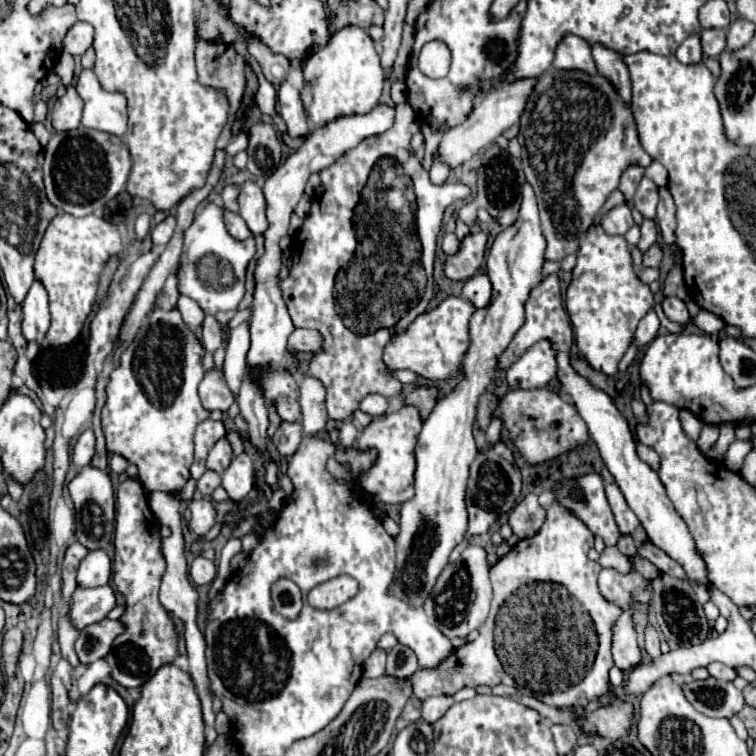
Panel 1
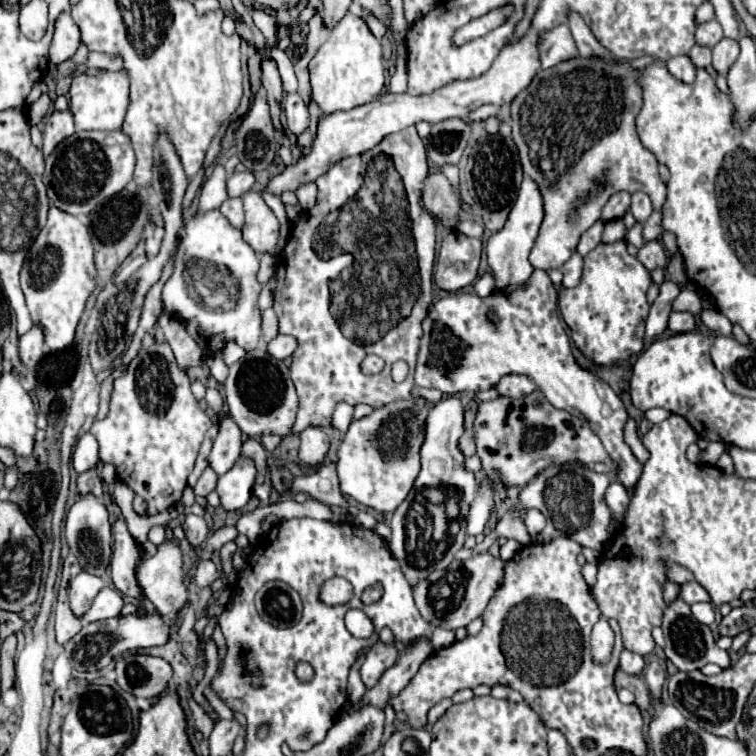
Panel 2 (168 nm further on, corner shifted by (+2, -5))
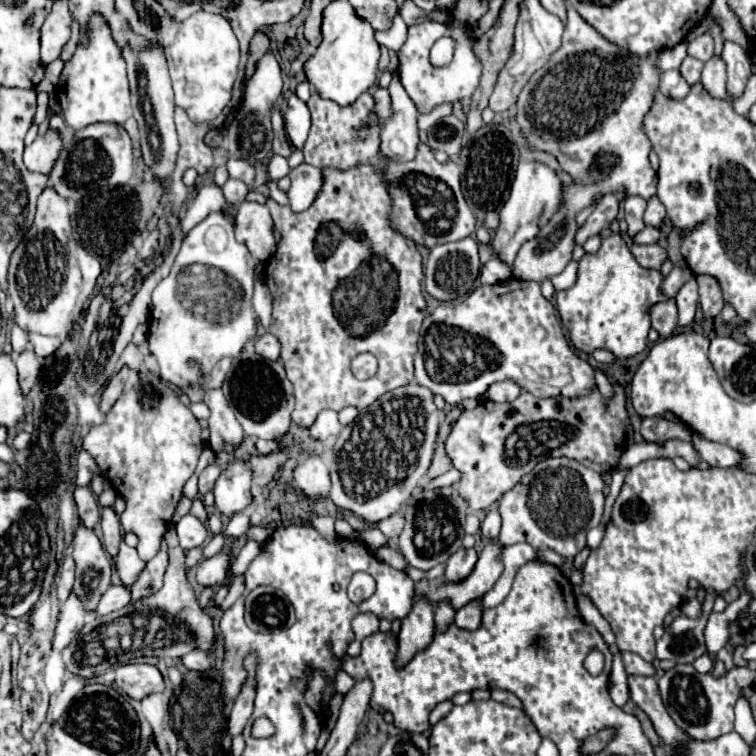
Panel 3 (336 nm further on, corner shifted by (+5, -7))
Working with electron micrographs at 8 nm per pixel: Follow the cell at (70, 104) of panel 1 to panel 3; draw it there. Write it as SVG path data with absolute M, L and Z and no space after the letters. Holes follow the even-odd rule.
M48 129L42 137L36 137L36 141L30 147L26 147L24 165L30 171L48 175L52 163L58 159L60 149L62 149L62 135L56 129Z

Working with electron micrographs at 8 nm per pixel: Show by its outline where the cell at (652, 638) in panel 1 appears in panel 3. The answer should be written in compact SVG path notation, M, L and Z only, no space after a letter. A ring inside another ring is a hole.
M630 675L628 677L628 687L630 687L630 697L632 701L652 719L656 733L662 737L662 741L668 747L674 747L676 743L682 743L688 739L680 727L672 721L668 715L660 691L658 691L658 681L654 677L640 677L640 675Z

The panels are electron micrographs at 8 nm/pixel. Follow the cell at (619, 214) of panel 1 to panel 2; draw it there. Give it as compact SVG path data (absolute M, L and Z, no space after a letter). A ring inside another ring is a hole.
M615 219L615 221L605 223L605 229L603 229L603 237L601 237L601 241L603 241L603 243L621 241L623 235L625 235L625 225L623 225L621 219Z

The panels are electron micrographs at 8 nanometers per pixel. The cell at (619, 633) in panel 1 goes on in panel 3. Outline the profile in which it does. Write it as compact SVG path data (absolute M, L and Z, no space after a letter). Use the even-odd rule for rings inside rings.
M622 653L622 661L628 675L654 675L654 667L636 653Z

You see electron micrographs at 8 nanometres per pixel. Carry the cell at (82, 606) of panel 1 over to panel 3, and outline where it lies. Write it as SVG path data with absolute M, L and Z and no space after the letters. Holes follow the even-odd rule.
M110 585L108 591L102 595L94 615L96 617L104 617L104 615L110 615L112 611L118 611L118 609L124 609L126 605L130 603L130 591L124 587L124 585Z

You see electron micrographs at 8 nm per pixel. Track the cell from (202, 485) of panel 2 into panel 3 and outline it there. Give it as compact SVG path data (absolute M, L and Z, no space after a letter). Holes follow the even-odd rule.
M208 465L208 467L200 473L200 481L198 481L198 491L200 491L200 495L206 495L208 491L212 491L218 475L220 475L220 467L218 467L218 465Z

